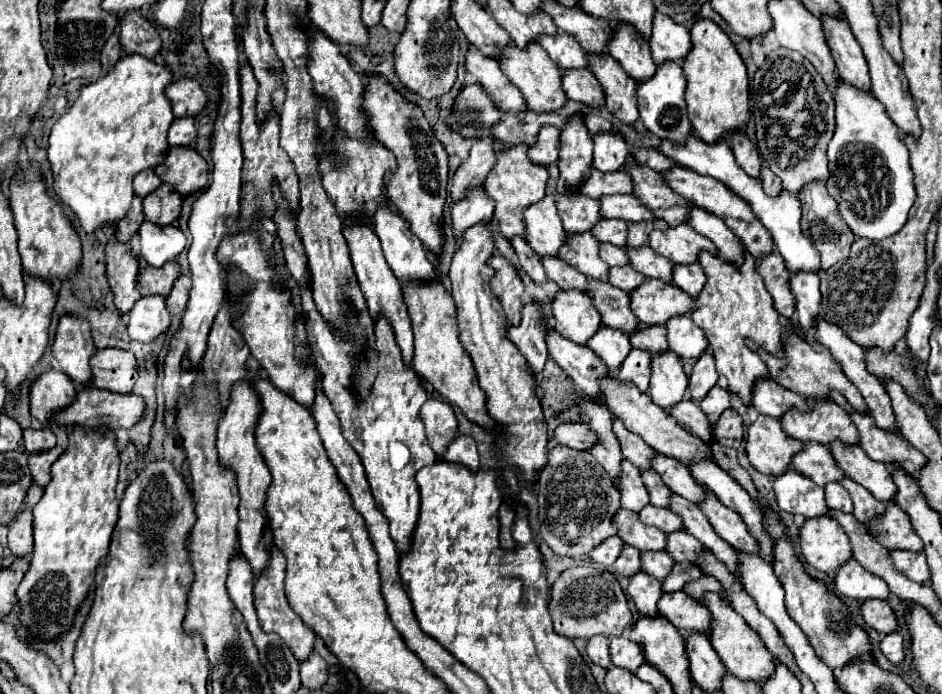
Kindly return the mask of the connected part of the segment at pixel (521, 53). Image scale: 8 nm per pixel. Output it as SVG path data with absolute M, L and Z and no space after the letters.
M514 44L506 46L498 60L502 72L510 78L510 82L524 94L528 110L532 112L556 112L566 102L568 96L562 92L562 70L558 64L548 56L548 52L540 44L528 44L528 48L520 50Z

